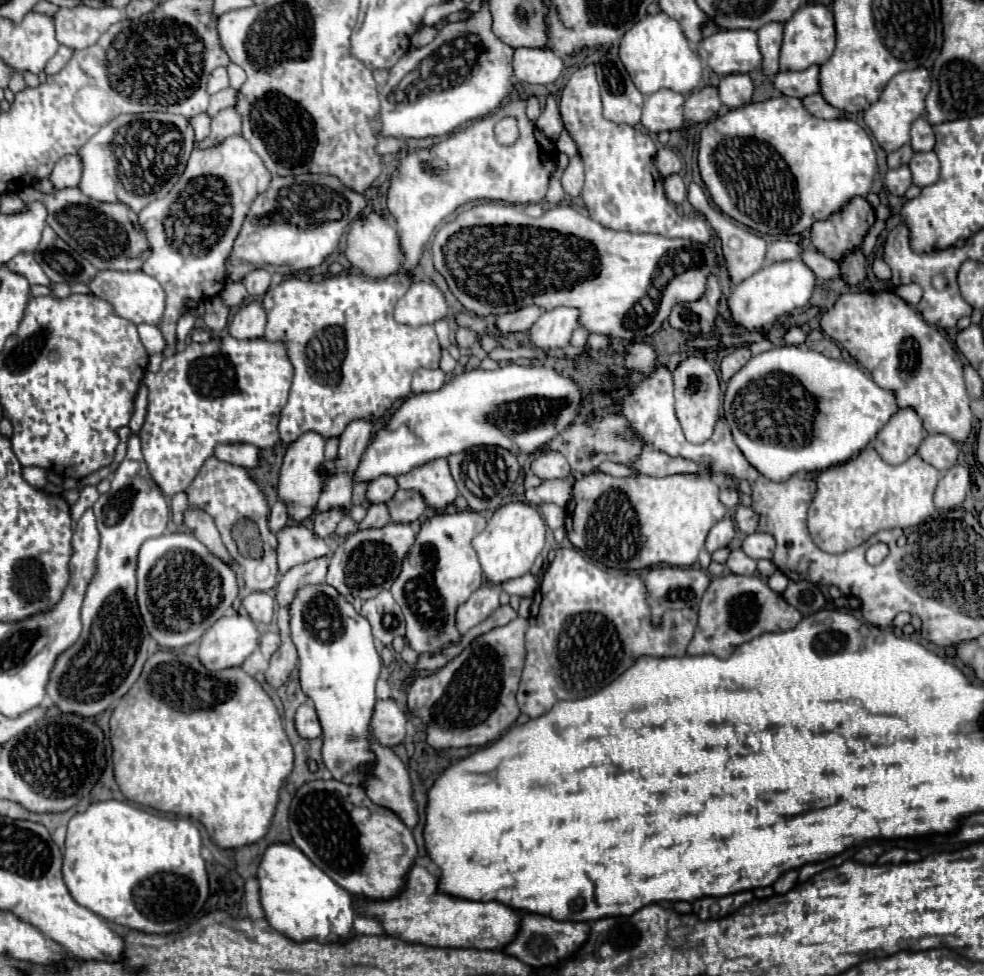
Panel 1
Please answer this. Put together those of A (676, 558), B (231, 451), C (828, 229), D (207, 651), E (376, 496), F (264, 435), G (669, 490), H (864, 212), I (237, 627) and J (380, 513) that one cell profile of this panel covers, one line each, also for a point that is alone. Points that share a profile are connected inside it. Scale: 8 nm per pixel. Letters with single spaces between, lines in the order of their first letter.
A G
B
C H
D I
E
F
J

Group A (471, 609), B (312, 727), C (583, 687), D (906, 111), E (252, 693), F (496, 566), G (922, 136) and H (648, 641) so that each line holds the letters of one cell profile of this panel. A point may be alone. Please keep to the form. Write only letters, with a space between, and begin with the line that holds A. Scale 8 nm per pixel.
A
B
C H
D
E
F
G

